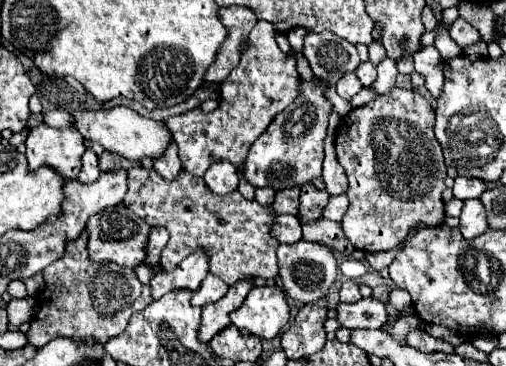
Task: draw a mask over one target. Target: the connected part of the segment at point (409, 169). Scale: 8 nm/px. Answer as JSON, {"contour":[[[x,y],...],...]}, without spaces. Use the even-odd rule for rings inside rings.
{"contour":[[[392,88],[390,92],[374,98],[366,106],[354,108],[338,124],[336,136],[336,156],[344,166],[348,176],[348,200],[350,206],[342,218],[342,230],[354,248],[362,252],[386,252],[394,250],[408,234],[410,226],[420,222],[428,226],[438,226],[444,222],[444,202],[442,190],[446,180],[446,164],[442,146],[434,136],[436,112],[432,104],[416,90]]]}

